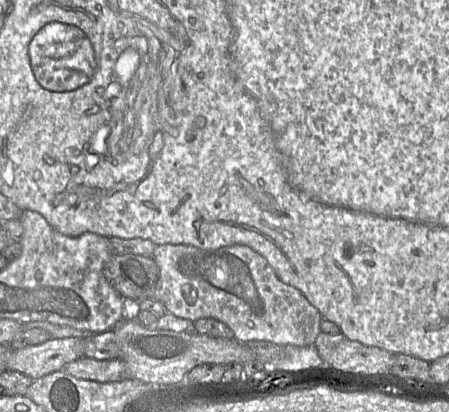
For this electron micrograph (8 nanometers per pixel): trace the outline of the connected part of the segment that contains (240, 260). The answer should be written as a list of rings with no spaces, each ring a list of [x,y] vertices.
[[[185,244],[157,245],[152,256],[159,269],[154,297],[161,301],[166,312],[191,320],[213,318],[226,324],[234,333],[234,339],[246,343],[268,341],[278,345],[314,345],[320,330],[322,316],[310,304],[301,291],[285,284],[276,275],[265,258],[243,245],[206,250]]]

